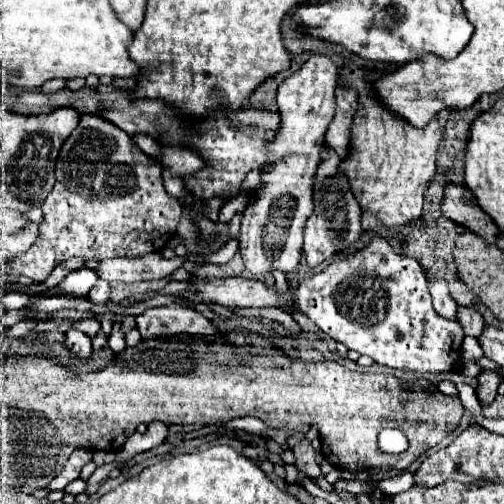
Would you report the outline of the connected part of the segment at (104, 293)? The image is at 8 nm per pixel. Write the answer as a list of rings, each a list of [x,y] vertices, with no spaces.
[[[99,280],[89,292],[89,298],[97,304],[106,304],[109,302],[110,285],[107,281]]]

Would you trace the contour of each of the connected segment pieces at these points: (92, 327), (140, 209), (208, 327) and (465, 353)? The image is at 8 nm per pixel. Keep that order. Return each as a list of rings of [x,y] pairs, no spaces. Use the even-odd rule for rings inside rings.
[[[97,318],[77,320],[77,322],[73,322],[71,326],[77,328],[77,330],[81,330],[81,332],[85,332],[85,334],[89,334],[89,336],[95,336],[95,334],[99,332],[99,322],[97,322]]]
[[[93,114],[81,116],[79,126],[71,132],[59,152],[55,170],[57,182],[41,206],[43,220],[39,224],[39,238],[25,254],[11,258],[5,272],[9,276],[25,276],[33,282],[45,282],[59,262],[65,262],[73,256],[101,262],[105,258],[161,252],[177,234],[181,220],[181,204],[165,192],[161,170],[161,164],[141,152],[123,130],[117,130],[117,126]]]
[[[155,306],[147,308],[137,316],[137,328],[143,338],[153,336],[173,336],[173,334],[195,334],[195,336],[213,336],[217,328],[199,312],[187,306]]]
[[[465,336],[463,346],[461,346],[461,356],[465,360],[471,360],[471,362],[475,362],[477,358],[483,356],[483,350],[481,350],[481,346],[477,344],[477,340],[473,336]]]

